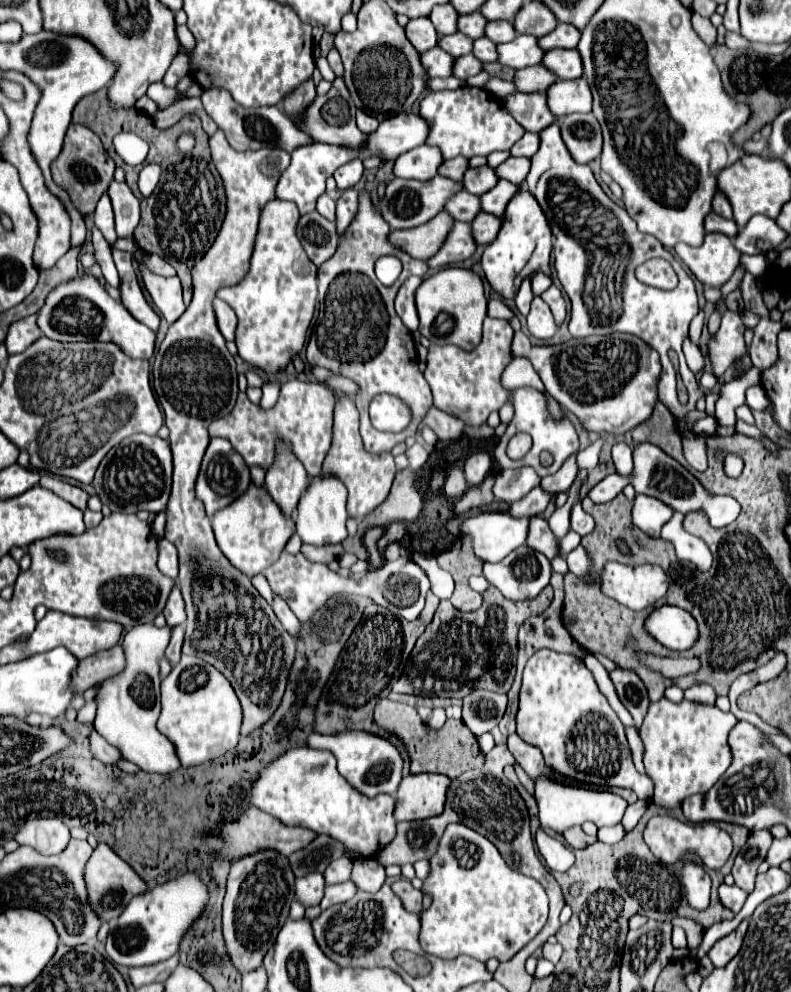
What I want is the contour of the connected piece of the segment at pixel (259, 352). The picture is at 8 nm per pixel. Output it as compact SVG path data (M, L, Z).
M273 199L269 201L259 217L259 231L255 237L255 247L251 255L251 269L247 275L237 283L235 287L223 287L219 289L217 297L223 299L225 303L231 305L235 311L239 325L237 325L237 349L239 355L249 361L255 367L263 367L267 371L279 371L283 369L289 359L299 353L305 345L307 329L315 313L315 303L317 303L317 267L311 265L309 257L305 255L303 247L299 245L299 239L295 237L295 225L299 221L299 211L297 205L291 201L279 201Z

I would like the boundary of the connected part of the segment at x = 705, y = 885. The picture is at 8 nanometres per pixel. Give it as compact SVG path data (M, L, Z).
M685 863L681 879L685 885L687 893L685 897L689 899L689 905L695 909L705 909L709 905L709 889L711 889L711 879L707 871L701 865Z

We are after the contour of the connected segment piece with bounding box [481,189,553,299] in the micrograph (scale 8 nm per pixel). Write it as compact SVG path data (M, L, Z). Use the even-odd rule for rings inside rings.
M523 189L523 193L517 193L515 199L511 199L511 205L507 205L507 213L503 215L503 229L499 231L499 237L483 251L481 267L489 285L501 297L515 299L525 277L533 273L545 273L551 277L551 247L551 229L547 225L547 219L543 217L543 211L539 209L531 193Z

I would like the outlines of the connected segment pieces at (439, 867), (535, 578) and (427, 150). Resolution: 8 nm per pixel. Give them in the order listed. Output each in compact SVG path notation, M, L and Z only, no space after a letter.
M459 823L449 825L443 833L443 839L439 841L435 857L431 857L429 861L431 861L431 875L425 879L423 893L433 895L433 903L421 915L421 933L419 933L419 945L425 953L441 959L451 959L465 953L479 961L487 961L491 957L507 961L543 929L547 921L549 899L541 883L535 881L533 877L509 869L499 851L495 849L495 845L483 835L475 833L473 829Z
M527 545L515 549L503 561L483 565L487 581L513 601L535 599L549 585L551 573L551 561Z
M421 145L399 155L395 161L393 173L403 179L429 181L431 177L437 175L441 163L443 163L443 153L437 147Z

